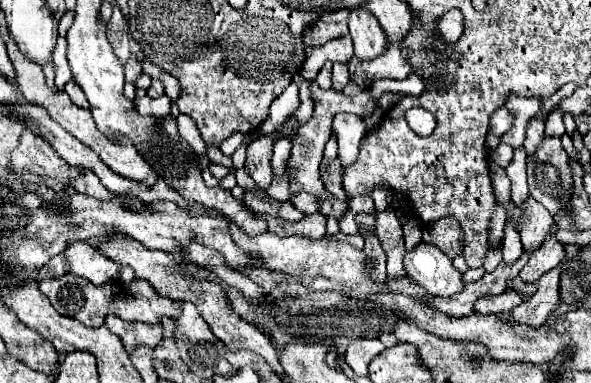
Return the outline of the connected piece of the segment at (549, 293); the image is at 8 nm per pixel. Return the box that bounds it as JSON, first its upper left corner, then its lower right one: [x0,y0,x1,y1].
[508,267,560,329]

